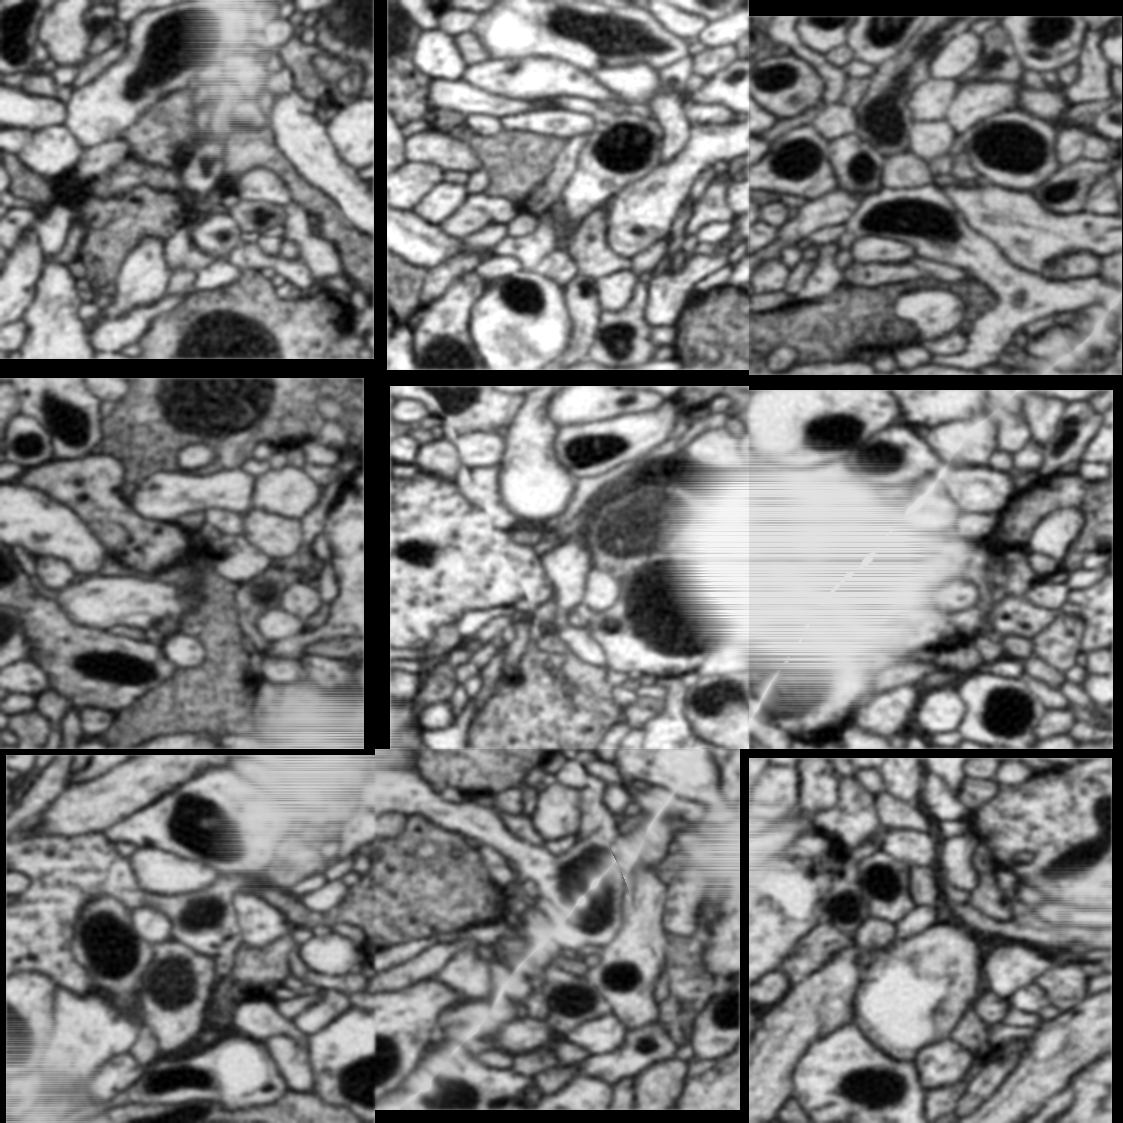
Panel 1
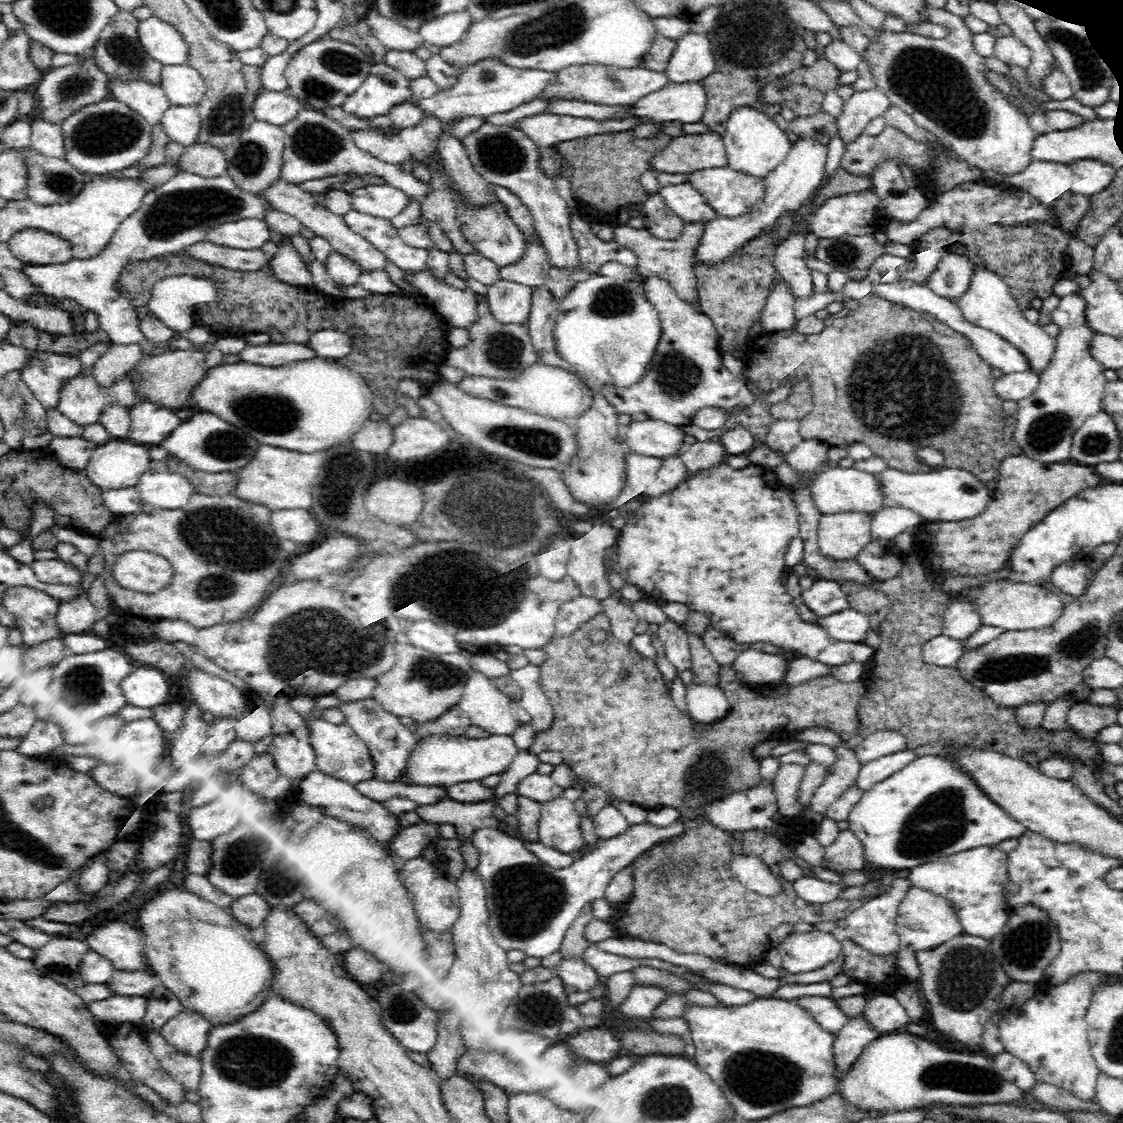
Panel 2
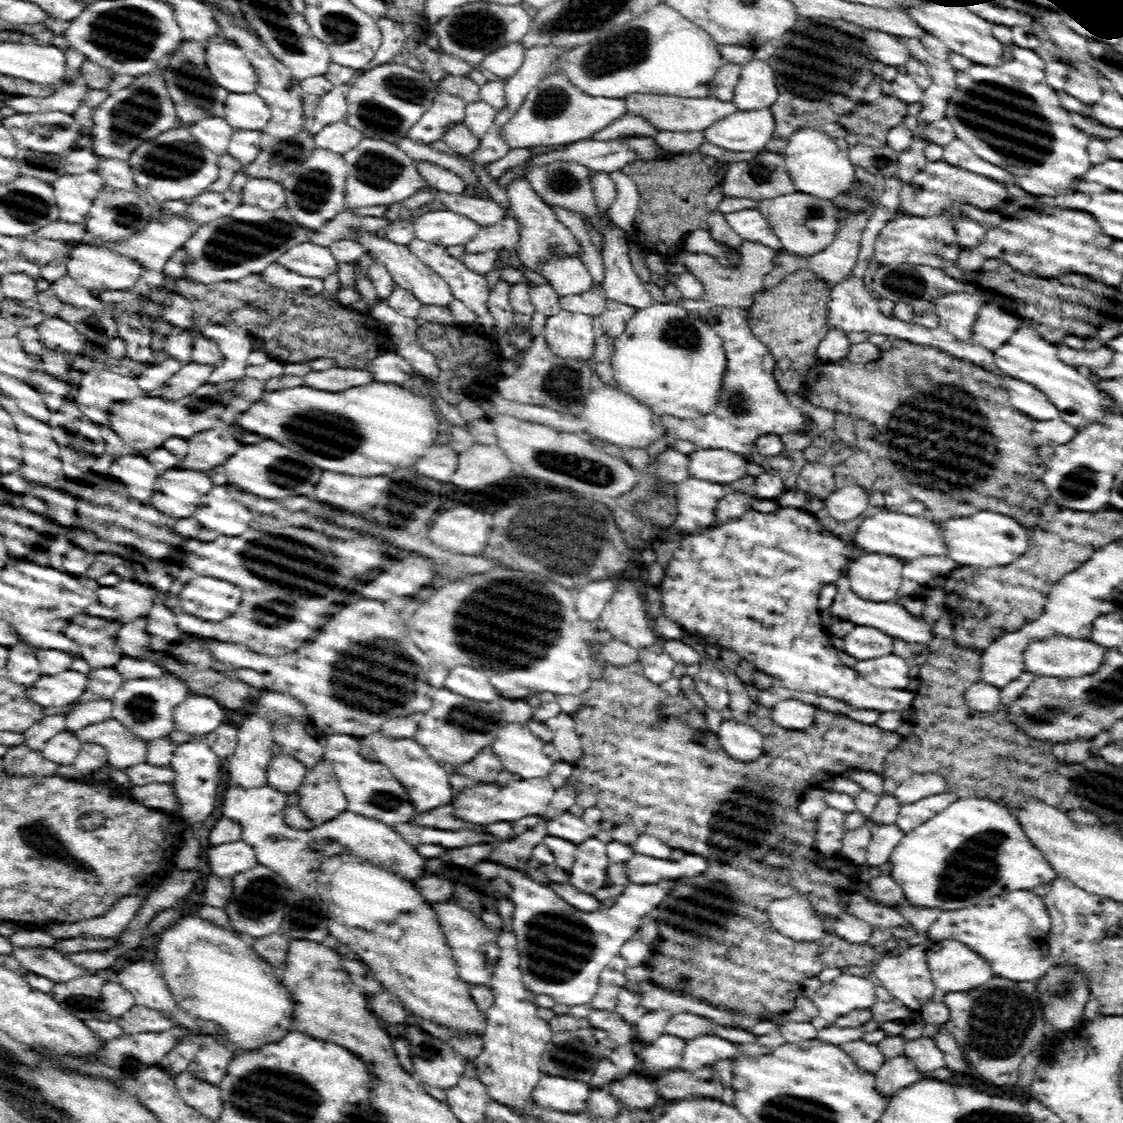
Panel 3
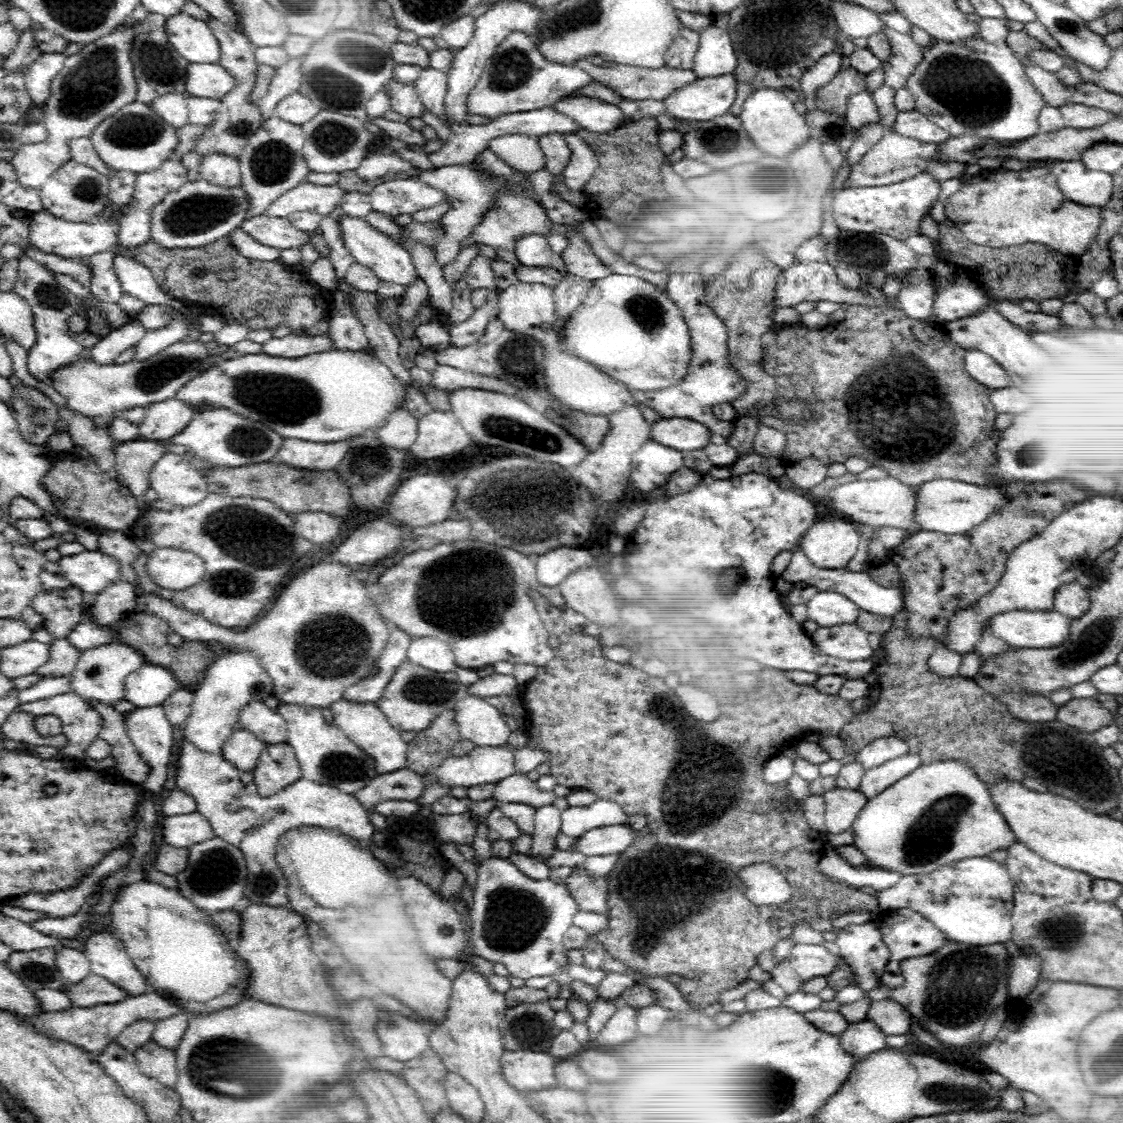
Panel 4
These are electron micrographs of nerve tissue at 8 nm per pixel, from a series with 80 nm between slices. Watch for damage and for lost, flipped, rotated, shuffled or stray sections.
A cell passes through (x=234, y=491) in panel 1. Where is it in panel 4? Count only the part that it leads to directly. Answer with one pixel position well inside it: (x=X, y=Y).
(x=944, y=507)

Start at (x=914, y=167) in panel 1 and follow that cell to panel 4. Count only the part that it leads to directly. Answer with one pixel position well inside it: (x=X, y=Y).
(x=219, y=170)

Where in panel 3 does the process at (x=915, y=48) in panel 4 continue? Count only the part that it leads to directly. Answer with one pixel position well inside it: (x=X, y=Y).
(x=943, y=85)

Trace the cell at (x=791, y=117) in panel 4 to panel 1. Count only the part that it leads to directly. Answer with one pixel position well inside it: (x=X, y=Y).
(x=361, y=132)

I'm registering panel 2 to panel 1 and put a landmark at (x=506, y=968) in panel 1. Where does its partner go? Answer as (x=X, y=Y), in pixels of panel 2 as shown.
(x=619, y=981)

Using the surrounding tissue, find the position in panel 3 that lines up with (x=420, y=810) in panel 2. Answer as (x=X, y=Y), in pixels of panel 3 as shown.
(x=455, y=853)

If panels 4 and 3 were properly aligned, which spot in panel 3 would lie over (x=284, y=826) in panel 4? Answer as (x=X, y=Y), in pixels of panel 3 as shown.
(x=326, y=857)

